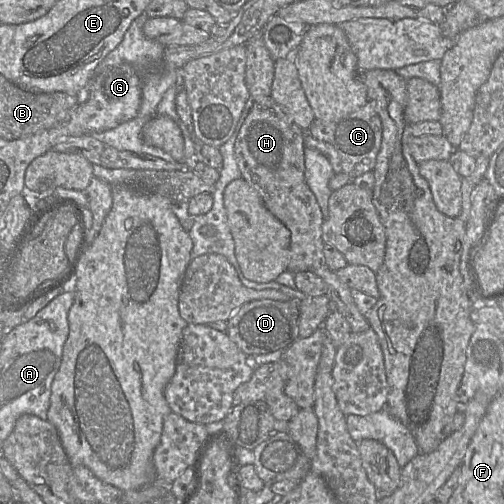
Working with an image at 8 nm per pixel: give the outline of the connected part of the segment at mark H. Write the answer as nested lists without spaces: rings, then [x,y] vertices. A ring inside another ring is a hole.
[[[270,96],[254,98],[253,105],[238,132],[234,154],[242,178],[259,194],[265,207],[290,231],[290,259],[287,270],[293,273],[325,265],[323,255],[323,215],[304,178],[304,134],[294,120]]]

